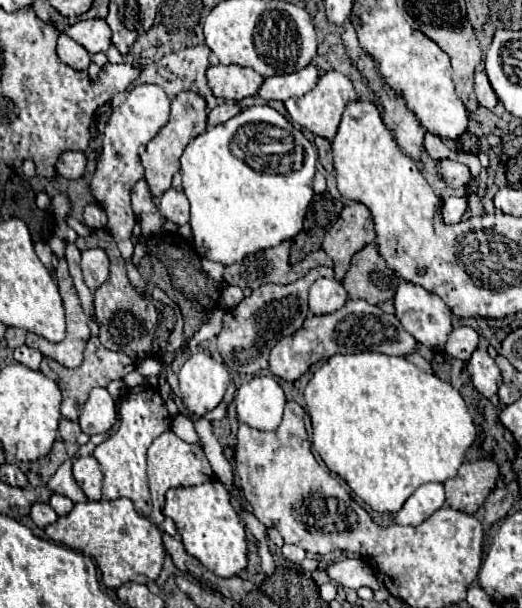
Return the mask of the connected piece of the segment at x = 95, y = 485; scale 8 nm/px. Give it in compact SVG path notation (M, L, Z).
M79 456L73 462L73 478L83 488L83 492L87 494L89 500L103 498L103 492L101 492L103 476L99 470L99 462L93 456Z

